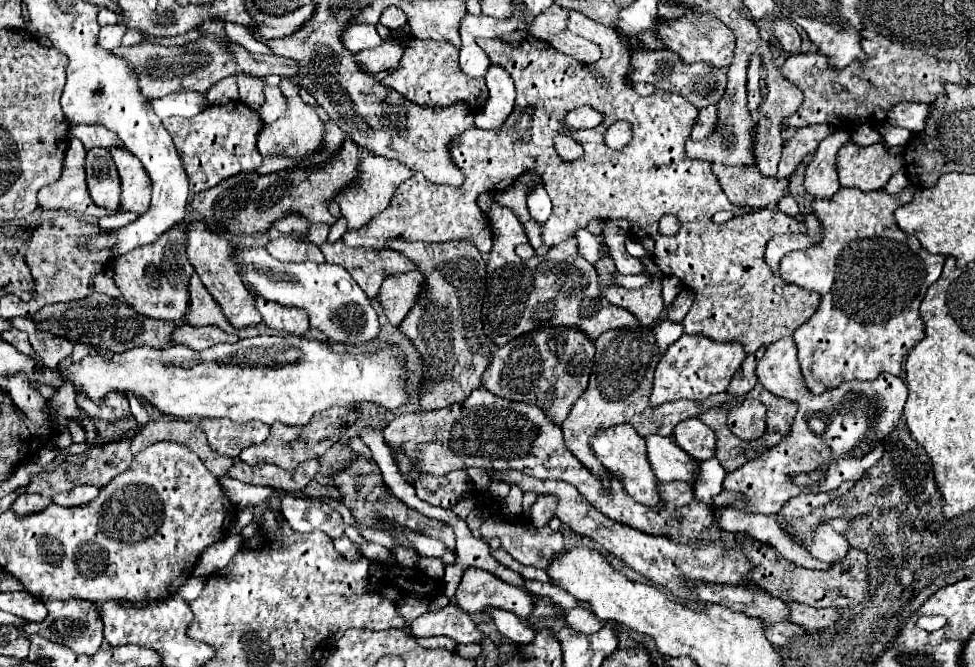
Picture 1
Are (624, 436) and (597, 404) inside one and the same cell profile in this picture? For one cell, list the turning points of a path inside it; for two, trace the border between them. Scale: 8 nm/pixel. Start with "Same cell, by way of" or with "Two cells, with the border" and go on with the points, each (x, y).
Two cells, with the border (597, 434), (597, 432), (602, 432), (604, 429), (612, 428), (617, 424), (627, 423), (644, 439)

